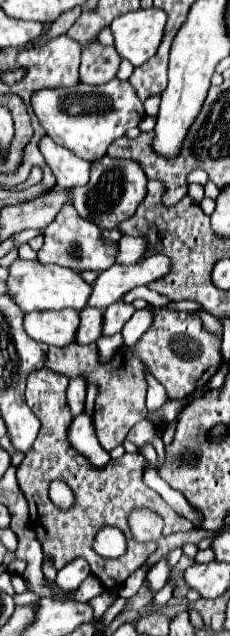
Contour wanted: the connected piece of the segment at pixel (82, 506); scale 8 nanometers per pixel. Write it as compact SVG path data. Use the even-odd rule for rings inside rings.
M49 368L31 372L25 388L25 400L27 400L27 406L33 410L33 414L41 420L41 432L35 444L31 446L31 450L25 454L21 466L17 468L17 480L29 502L31 528L35 528L37 538L43 546L43 552L53 558L55 568L61 570L65 564L69 564L69 560L81 556L89 562L93 576L97 576L105 588L119 588L127 580L127 576L131 576L157 548L157 542L139 544L131 538L127 516L133 508L157 510L165 518L163 536L169 536L179 530L191 530L193 524L187 518L179 516L155 490L143 484L141 474L143 474L145 460L141 454L123 454L117 460L117 466L115 466L115 460L111 460L107 466L95 468L87 462L87 458L83 458L69 446L67 428L73 416L67 406L67 386L69 386L69 378ZM53 480L63 480L73 490L75 502L71 508L61 510L51 502L49 484ZM103 526L121 528L121 532L127 538L127 550L123 556L105 560L93 550L91 544Z

